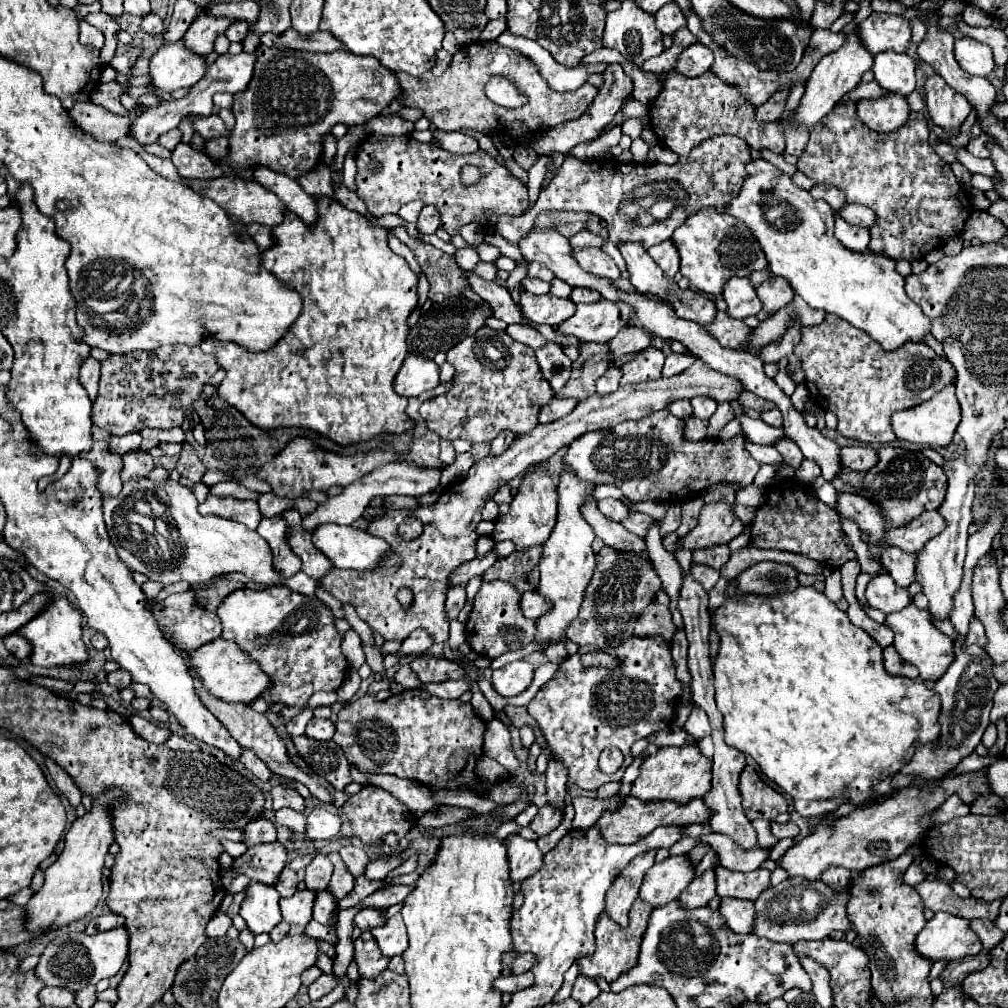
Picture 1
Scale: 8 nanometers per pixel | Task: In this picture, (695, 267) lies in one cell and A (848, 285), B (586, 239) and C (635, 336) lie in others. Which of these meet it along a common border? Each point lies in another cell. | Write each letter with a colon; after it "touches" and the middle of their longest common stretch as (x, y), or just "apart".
A: touches (752, 235)
B: apart
C: apart

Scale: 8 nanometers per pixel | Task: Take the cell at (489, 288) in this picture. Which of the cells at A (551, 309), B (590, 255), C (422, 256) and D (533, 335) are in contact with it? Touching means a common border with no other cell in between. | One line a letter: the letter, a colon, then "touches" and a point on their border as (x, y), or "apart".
A: touches (522, 312)
B: apart
C: touches (468, 279)
D: touches (516, 323)

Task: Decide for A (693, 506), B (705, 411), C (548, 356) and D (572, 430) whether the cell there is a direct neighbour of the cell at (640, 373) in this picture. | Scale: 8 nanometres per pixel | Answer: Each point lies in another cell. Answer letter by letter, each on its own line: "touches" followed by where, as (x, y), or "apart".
A: apart
B: apart
C: apart
D: touches (641, 382)

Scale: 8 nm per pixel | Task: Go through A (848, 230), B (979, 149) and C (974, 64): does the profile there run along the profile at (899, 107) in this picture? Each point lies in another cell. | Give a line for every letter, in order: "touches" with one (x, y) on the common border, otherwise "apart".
A: apart
B: apart
C: apart

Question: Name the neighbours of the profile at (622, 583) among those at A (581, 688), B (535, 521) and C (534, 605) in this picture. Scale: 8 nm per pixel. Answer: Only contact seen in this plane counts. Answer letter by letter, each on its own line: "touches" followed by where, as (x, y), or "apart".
A: touches (618, 644)
B: apart
C: apart

